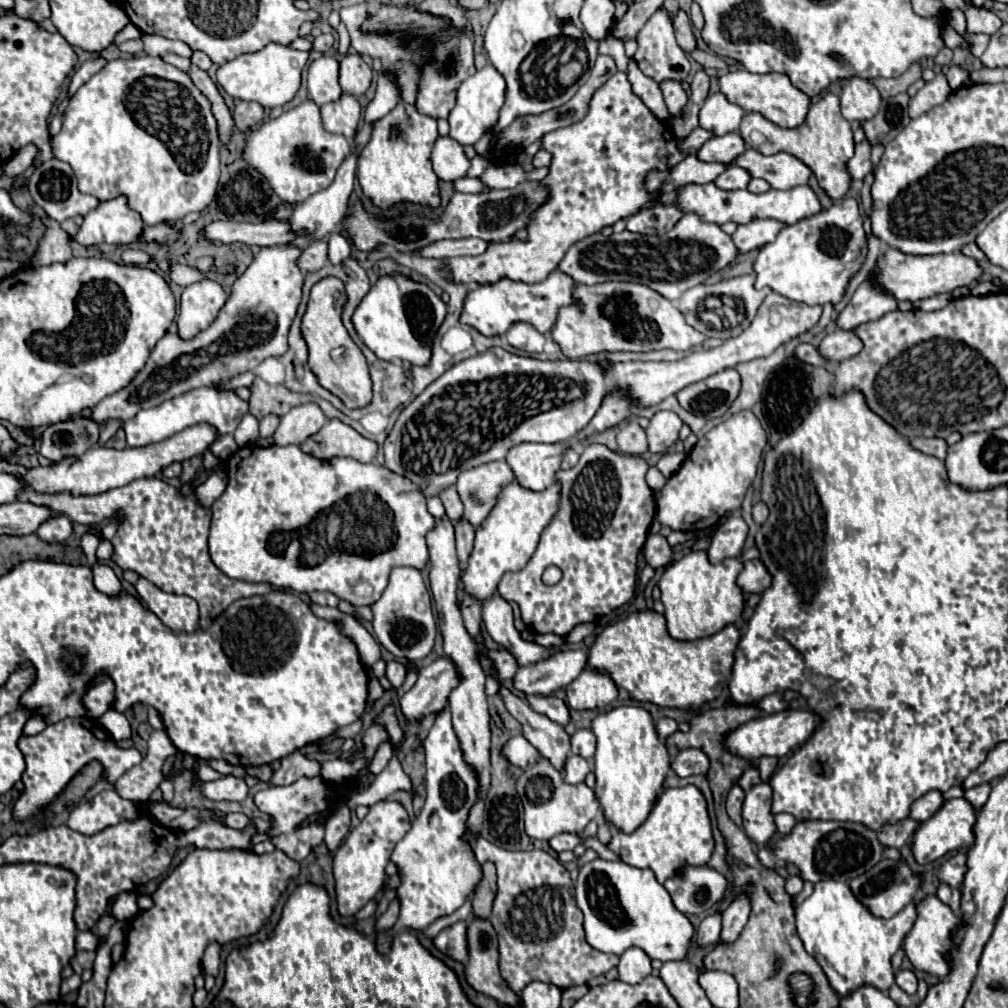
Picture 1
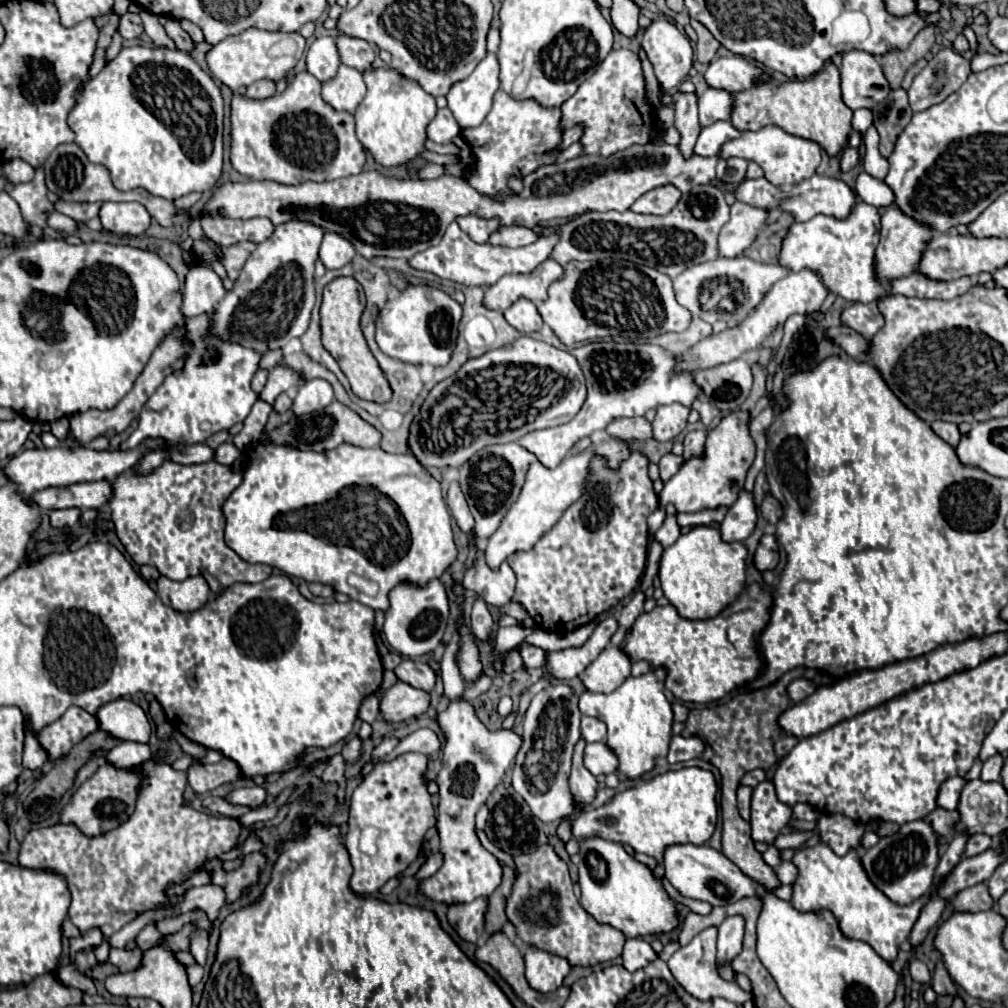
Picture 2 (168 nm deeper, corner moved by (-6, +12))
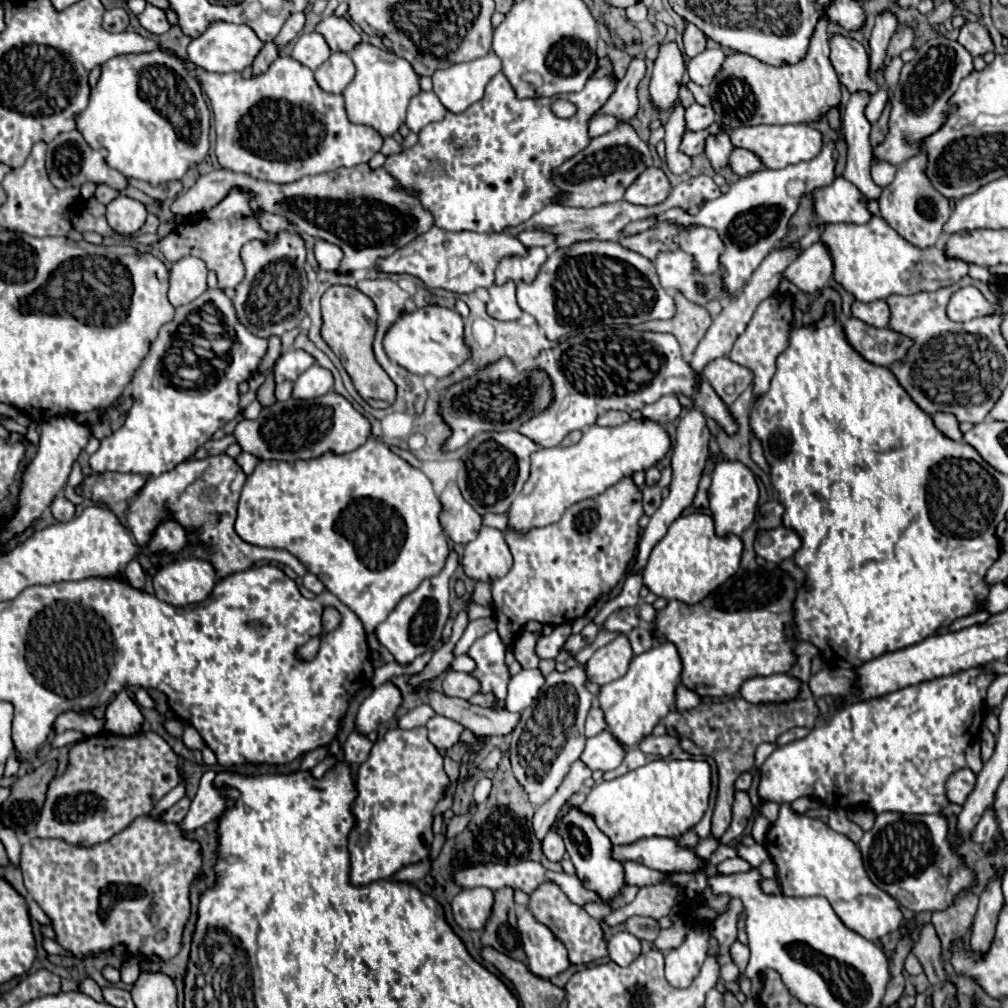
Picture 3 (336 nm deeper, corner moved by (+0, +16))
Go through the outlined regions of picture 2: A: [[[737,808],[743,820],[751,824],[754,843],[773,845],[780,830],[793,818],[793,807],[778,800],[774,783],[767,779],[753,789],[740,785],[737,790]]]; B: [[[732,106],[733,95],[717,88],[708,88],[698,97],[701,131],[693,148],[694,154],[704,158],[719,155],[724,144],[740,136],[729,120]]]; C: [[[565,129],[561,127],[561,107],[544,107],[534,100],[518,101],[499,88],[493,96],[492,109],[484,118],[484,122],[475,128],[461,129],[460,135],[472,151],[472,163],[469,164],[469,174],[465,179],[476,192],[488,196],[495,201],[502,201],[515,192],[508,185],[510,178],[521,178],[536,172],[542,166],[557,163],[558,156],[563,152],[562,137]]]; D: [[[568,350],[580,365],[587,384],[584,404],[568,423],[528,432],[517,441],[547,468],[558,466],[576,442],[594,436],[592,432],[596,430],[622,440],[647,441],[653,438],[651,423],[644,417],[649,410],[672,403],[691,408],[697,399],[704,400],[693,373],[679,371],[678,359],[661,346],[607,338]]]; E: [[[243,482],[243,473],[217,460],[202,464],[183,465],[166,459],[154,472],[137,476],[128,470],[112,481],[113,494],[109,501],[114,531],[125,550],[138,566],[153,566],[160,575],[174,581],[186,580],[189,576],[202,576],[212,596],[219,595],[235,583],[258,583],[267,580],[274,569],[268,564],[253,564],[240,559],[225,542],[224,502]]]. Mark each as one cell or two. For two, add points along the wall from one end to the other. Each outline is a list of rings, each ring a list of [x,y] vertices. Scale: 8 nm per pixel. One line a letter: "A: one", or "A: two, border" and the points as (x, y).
A: two, border (753, 789), (750, 798), (750, 820)
B: two, border (728, 119), (719, 119), (701, 127)
C: one
D: two, border (643, 417), (622, 416), (614, 418), (604, 429), (604, 432)
E: one

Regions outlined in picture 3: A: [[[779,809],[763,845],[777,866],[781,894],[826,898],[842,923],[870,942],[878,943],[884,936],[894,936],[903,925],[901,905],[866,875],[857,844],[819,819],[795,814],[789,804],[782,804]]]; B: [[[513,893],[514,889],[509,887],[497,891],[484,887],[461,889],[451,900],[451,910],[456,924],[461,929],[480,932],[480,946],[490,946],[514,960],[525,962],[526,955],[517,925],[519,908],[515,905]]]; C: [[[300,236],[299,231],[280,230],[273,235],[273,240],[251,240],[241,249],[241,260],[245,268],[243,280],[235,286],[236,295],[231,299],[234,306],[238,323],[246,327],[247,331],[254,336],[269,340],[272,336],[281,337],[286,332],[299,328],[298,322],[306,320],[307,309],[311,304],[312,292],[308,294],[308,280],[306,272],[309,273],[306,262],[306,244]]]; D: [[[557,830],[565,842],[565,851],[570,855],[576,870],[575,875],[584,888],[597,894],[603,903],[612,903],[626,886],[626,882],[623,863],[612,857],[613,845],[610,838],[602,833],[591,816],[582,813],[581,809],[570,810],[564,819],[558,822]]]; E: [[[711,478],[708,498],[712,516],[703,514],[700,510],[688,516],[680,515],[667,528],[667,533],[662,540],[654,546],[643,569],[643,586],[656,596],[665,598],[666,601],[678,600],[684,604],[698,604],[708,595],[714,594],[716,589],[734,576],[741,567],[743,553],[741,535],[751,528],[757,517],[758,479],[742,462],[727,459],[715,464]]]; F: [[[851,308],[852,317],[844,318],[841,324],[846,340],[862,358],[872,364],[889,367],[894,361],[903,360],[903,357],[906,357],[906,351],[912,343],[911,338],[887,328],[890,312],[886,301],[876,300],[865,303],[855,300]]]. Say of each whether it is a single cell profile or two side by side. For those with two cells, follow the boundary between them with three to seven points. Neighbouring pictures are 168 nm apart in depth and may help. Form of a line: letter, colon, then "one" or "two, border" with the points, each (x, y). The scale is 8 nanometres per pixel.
A: one
B: two, border (493, 891), (493, 904), (480, 932)
C: one
D: one
E: two, border (712, 516), (714, 530), (718, 535), (734, 534), (740, 537)
F: two, border (852, 317), (857, 317), (875, 327), (886, 328)

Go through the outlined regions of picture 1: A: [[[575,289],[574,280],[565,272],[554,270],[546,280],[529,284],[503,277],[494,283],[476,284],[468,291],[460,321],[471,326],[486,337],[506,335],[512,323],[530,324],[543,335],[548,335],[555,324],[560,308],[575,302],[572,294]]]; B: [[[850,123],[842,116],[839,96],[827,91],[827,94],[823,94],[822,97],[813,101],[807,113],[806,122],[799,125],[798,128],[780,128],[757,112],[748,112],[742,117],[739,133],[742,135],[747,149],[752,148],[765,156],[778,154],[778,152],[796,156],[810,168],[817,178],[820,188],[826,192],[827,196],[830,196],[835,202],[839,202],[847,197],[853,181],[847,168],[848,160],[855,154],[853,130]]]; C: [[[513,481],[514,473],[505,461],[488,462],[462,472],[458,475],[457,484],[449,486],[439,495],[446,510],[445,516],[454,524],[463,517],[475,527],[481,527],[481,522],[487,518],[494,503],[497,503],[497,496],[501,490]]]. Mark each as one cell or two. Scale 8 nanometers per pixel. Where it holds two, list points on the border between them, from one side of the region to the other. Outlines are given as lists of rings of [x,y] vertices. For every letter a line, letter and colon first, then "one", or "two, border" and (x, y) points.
A: one
B: one
C: two, border (455, 485), (462, 503), (463, 516)

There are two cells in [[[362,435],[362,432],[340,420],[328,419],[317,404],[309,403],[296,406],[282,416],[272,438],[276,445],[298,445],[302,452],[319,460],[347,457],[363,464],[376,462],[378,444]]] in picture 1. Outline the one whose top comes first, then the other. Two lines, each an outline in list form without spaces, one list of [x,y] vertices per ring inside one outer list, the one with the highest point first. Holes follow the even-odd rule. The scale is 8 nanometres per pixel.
[[[317,404],[296,406],[280,418],[280,423],[272,435],[273,443],[280,446],[301,446],[307,437],[318,433],[328,421],[324,411]]]
[[[329,419],[318,433],[307,437],[300,448],[319,460],[347,457],[363,464],[376,462],[378,444],[362,435],[340,420]]]

